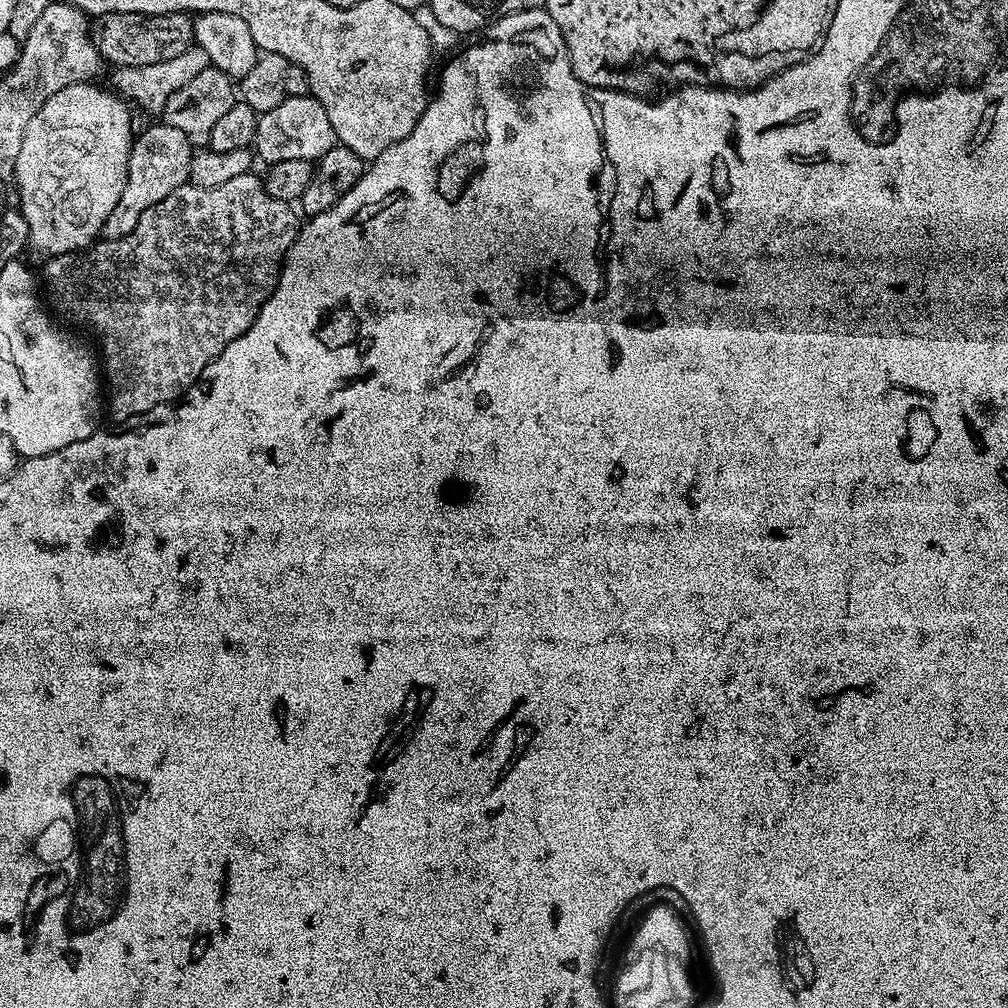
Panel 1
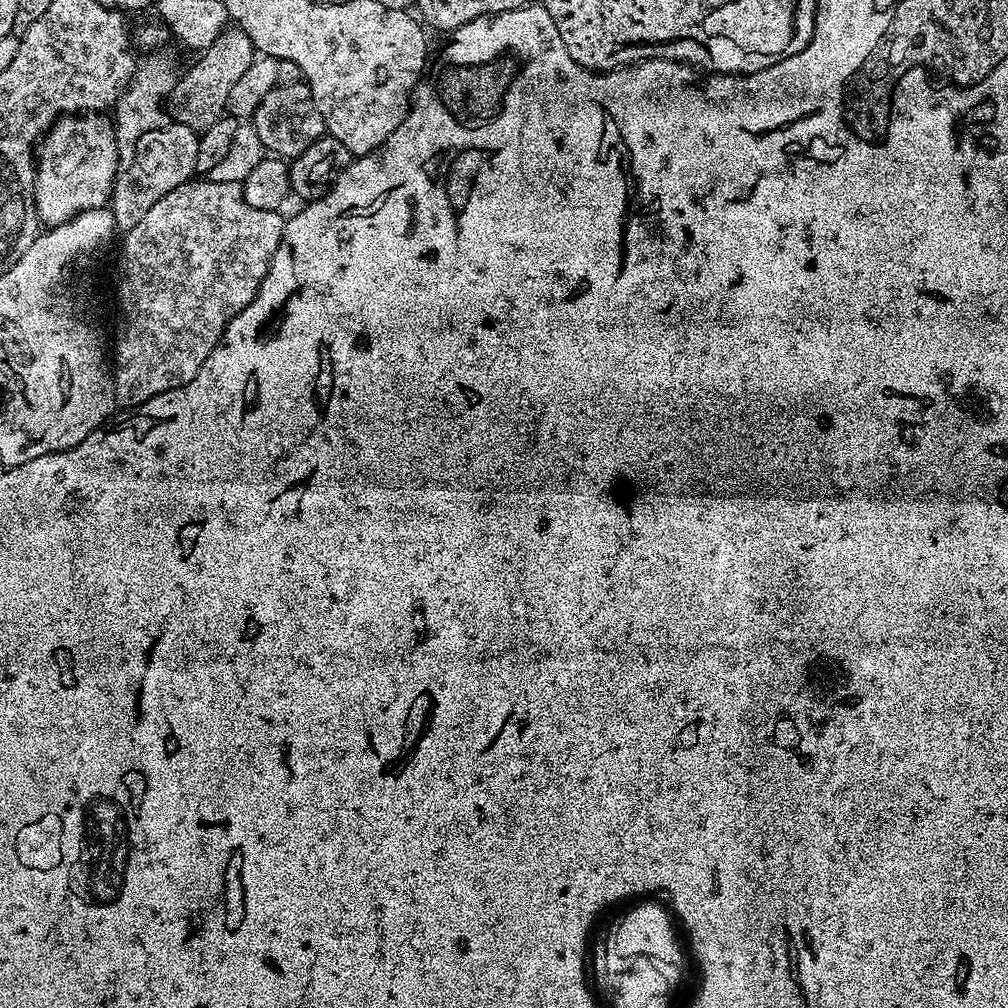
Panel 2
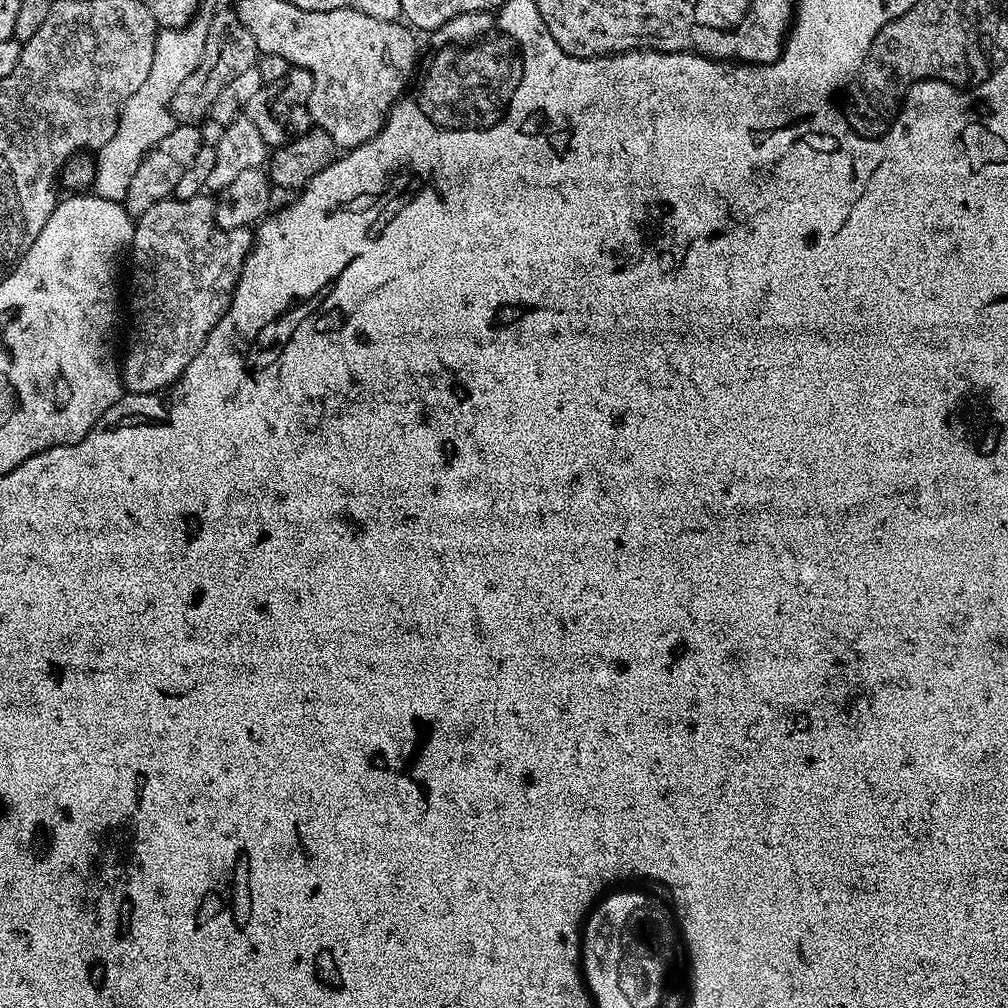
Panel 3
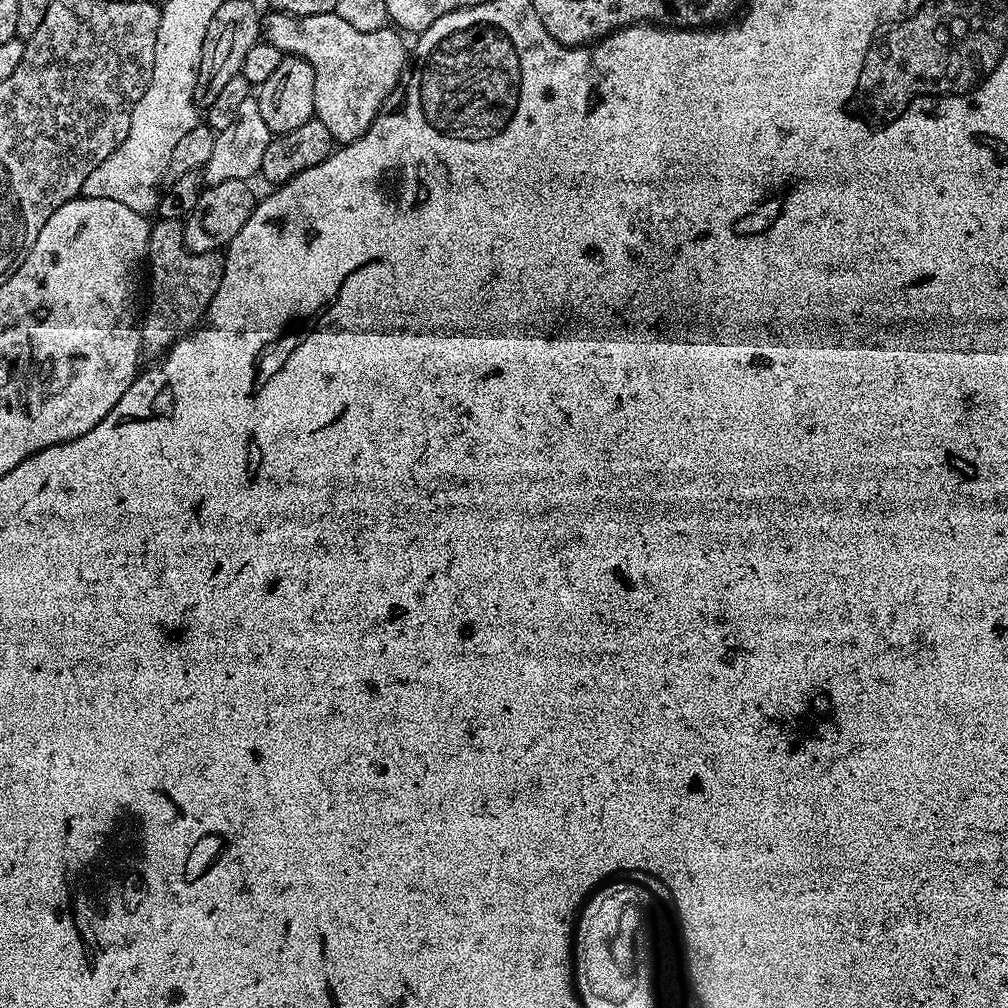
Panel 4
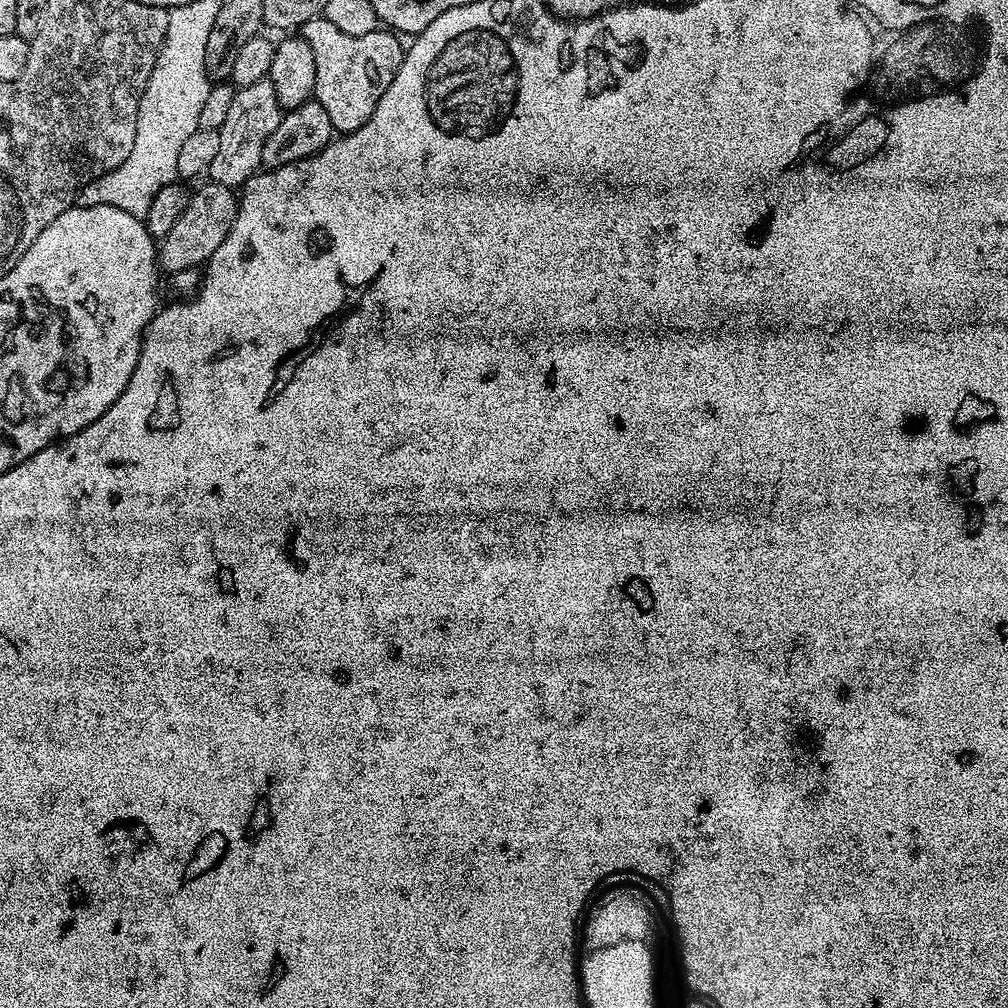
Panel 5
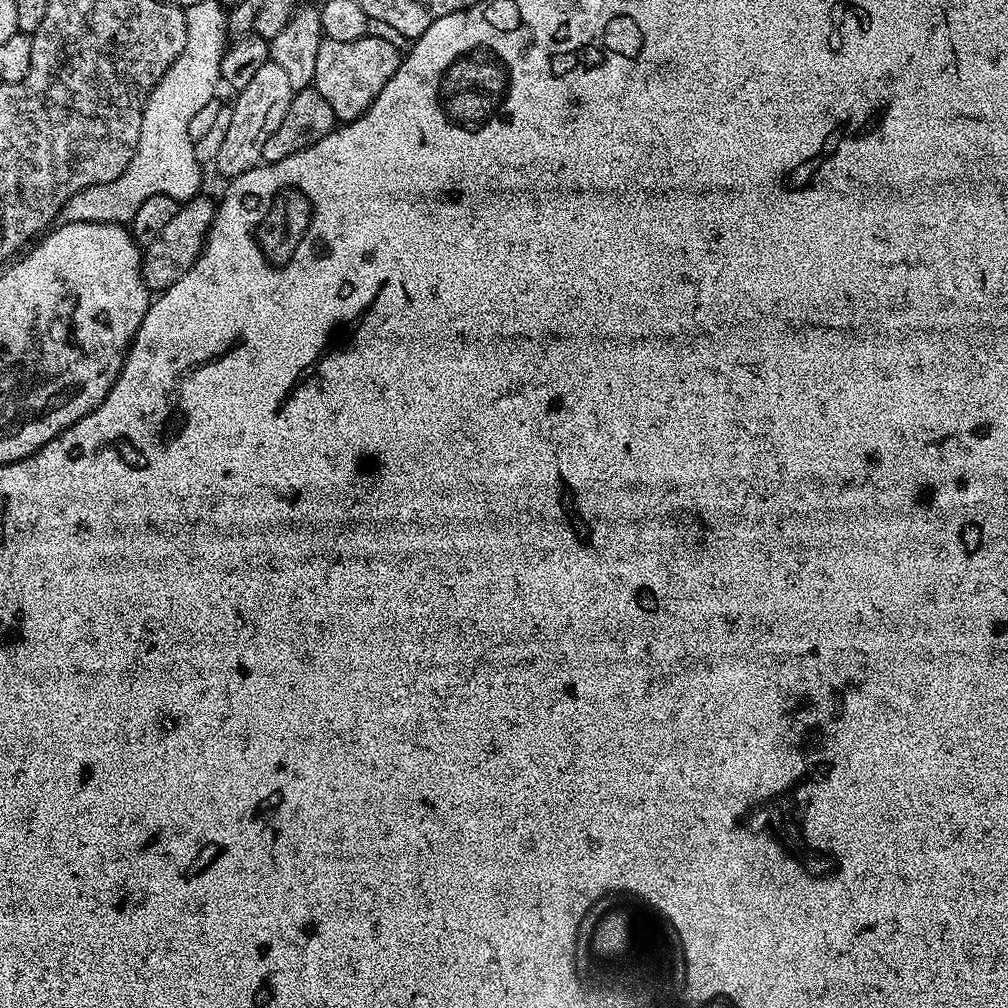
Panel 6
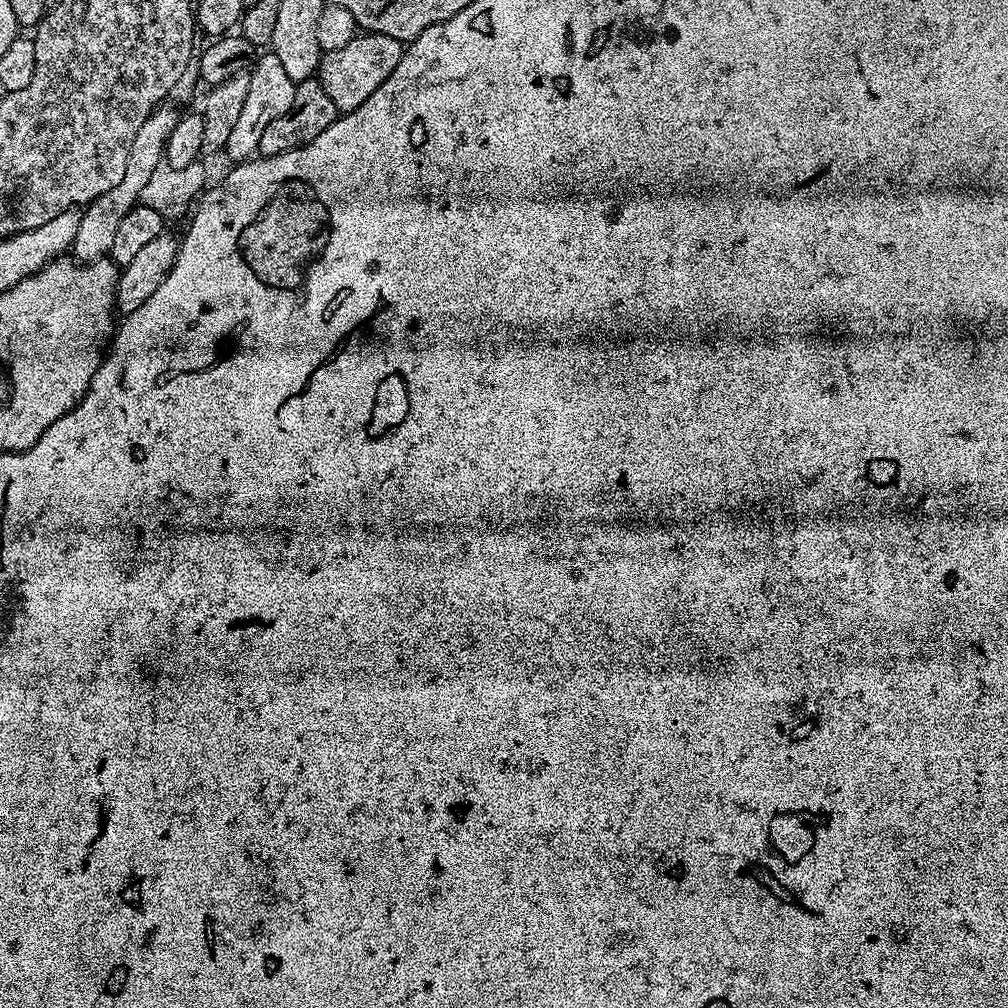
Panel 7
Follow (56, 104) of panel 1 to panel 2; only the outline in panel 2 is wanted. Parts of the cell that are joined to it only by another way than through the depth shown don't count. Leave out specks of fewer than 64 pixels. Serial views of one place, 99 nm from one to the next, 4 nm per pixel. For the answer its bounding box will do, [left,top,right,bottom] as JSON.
[34,112,120,228]

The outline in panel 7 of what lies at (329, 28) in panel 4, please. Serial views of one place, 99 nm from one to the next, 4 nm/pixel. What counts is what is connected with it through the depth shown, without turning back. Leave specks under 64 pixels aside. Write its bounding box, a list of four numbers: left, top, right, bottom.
[318,32,405,114]

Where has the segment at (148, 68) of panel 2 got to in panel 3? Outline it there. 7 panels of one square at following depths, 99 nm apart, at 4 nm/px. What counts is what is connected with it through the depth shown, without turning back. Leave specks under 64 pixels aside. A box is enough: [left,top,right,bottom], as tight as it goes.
[91,11,212,202]

